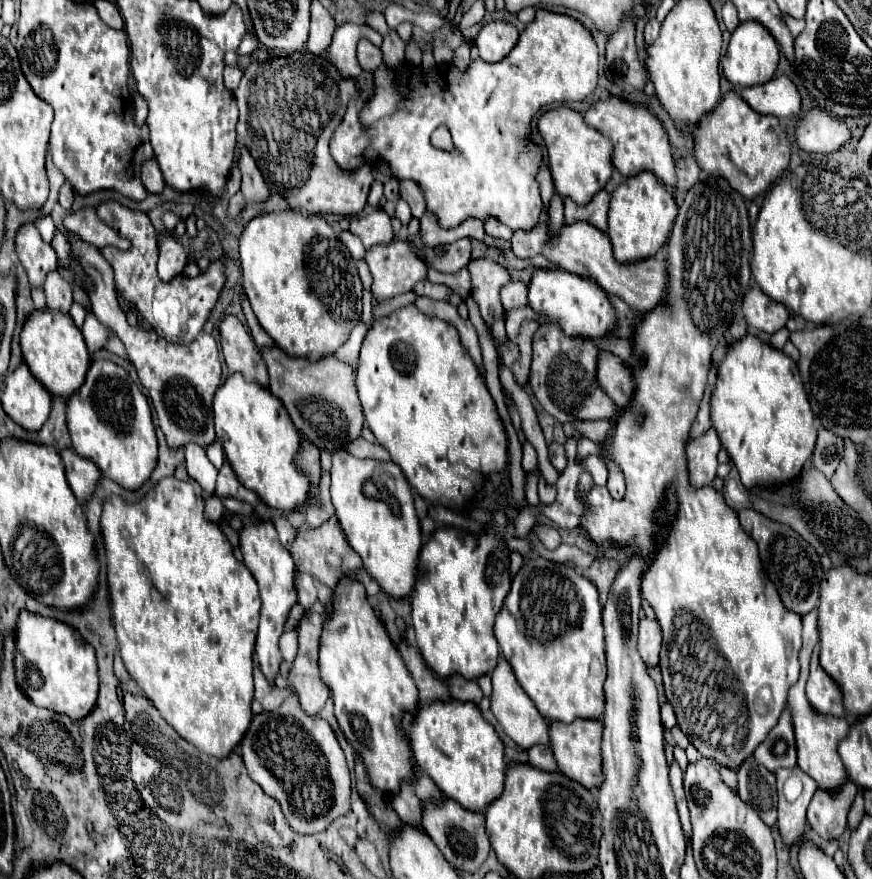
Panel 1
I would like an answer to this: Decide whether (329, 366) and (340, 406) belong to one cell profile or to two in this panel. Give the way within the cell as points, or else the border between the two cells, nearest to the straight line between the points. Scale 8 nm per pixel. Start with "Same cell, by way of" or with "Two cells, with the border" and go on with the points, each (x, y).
Same cell, by way of (337, 386)

